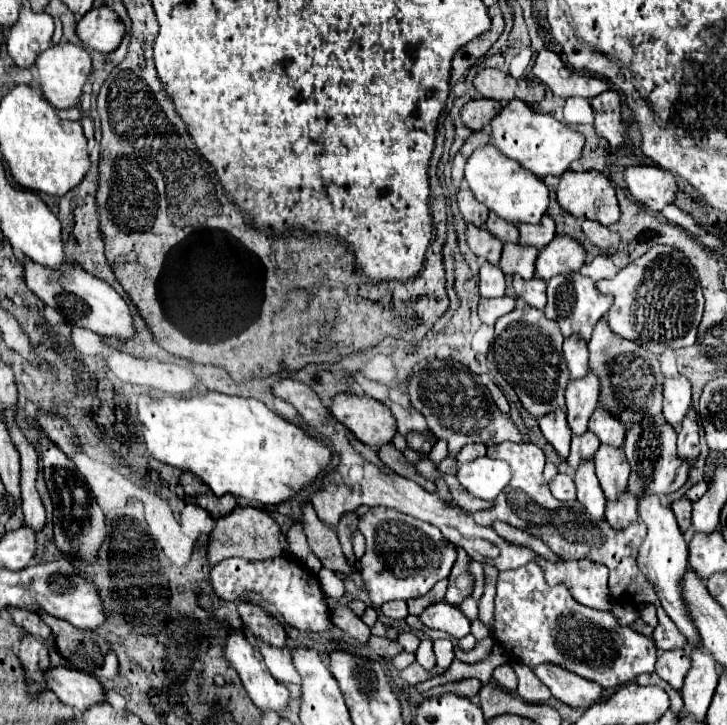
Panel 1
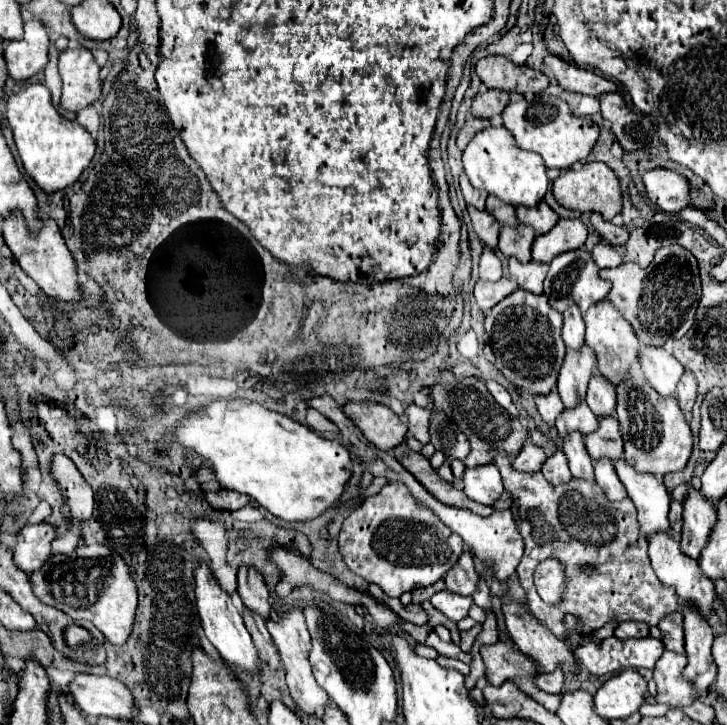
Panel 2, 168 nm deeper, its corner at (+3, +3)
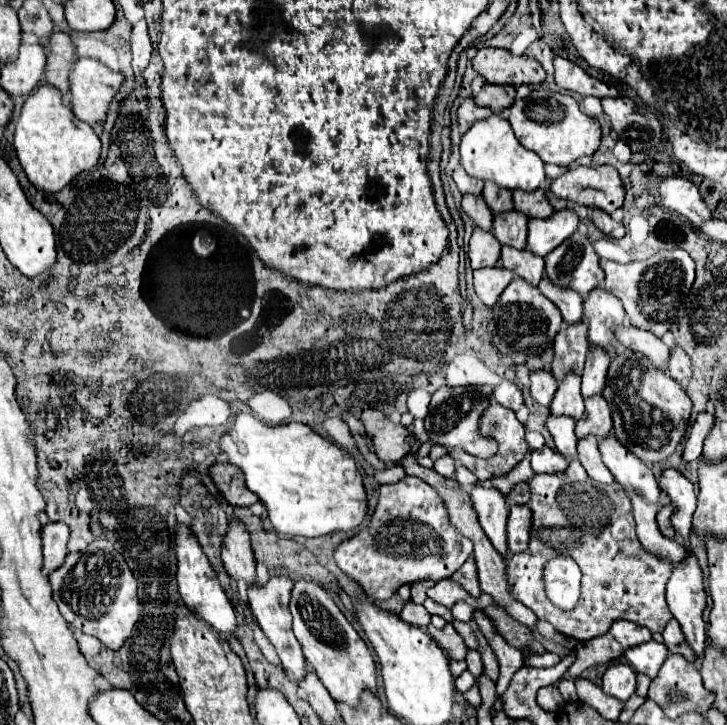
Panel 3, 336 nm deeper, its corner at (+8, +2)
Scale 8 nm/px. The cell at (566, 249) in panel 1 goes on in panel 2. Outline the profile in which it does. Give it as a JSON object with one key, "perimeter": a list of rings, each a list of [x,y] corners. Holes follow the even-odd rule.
{"perimeter":[[[559,220],[549,232],[535,238],[533,260],[551,262],[557,254],[581,248],[587,240],[587,226],[575,220]]]}

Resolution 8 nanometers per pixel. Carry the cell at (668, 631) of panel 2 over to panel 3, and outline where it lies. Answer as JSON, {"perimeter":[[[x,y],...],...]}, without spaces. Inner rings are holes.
{"perimeter":[[[676,619],[668,621],[666,629],[662,631],[662,637],[664,637],[664,645],[668,647],[670,653],[680,653],[682,657],[686,657],[688,661],[694,661],[692,657],[692,649],[688,649],[686,641],[684,641],[684,635],[680,633],[680,625]]]}

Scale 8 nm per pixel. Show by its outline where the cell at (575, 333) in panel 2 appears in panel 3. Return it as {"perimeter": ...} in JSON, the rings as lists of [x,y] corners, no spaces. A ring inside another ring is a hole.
{"perimeter":[[[540,281],[538,289],[560,309],[566,325],[582,321],[582,297],[578,293],[556,289],[556,285],[548,285],[548,281]]]}

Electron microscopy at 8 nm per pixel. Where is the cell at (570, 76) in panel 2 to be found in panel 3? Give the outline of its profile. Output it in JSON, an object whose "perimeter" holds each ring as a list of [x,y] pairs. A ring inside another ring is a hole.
{"perimeter":[[[556,57],[554,59],[554,69],[556,69],[554,79],[556,79],[556,85],[560,89],[572,91],[572,93],[580,93],[582,97],[584,95],[592,95],[592,97],[600,97],[600,99],[602,97],[616,97],[618,95],[616,87],[606,85],[606,83],[602,83],[596,77],[590,77],[578,65],[570,63],[564,57]]]}

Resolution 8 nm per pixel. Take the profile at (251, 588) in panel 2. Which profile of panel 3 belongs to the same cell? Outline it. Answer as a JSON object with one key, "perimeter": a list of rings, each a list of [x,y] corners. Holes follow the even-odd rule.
{"perimeter":[[[230,521],[222,545],[222,563],[232,581],[242,579],[246,585],[256,583],[256,559],[250,547],[250,537],[244,525],[238,521]]]}

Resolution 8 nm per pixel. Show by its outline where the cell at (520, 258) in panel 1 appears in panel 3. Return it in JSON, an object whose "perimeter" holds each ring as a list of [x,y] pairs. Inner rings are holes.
{"perimeter":[[[500,213],[494,215],[494,237],[500,245],[508,245],[514,249],[526,249],[526,231],[528,231],[528,217],[522,213]]]}

